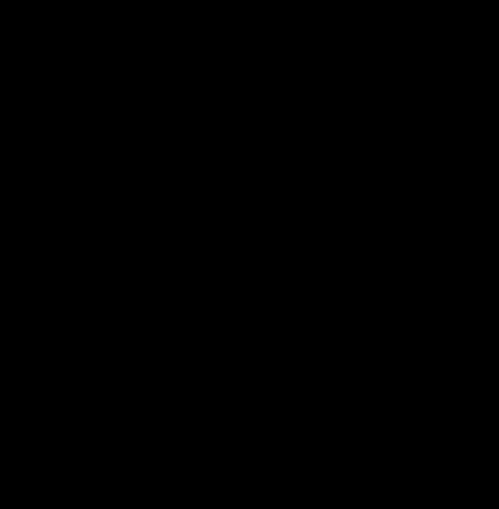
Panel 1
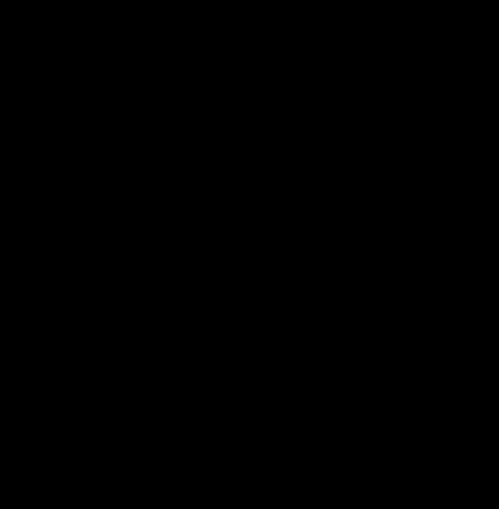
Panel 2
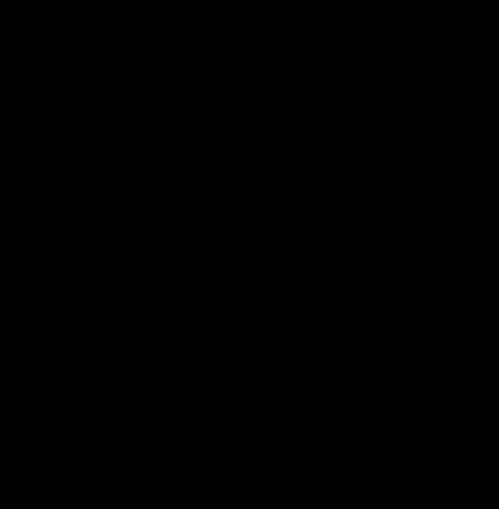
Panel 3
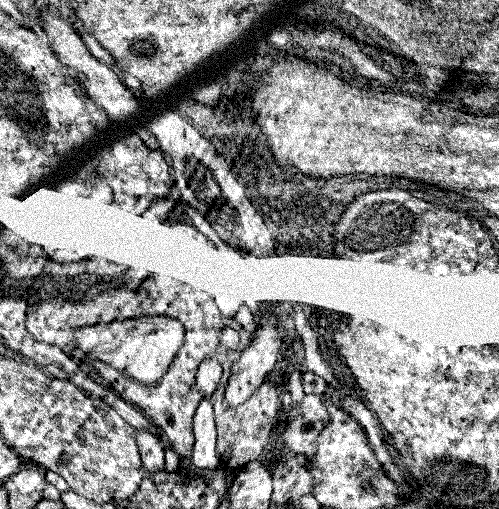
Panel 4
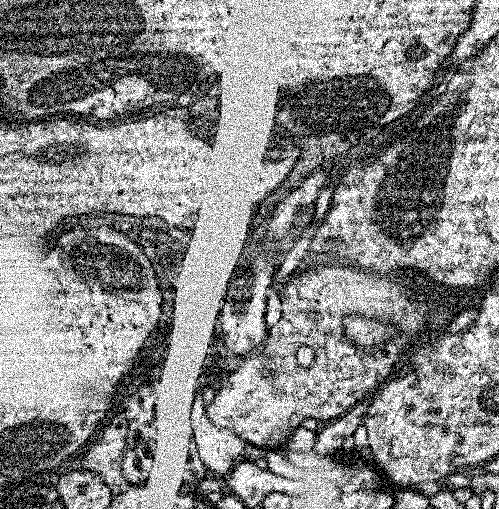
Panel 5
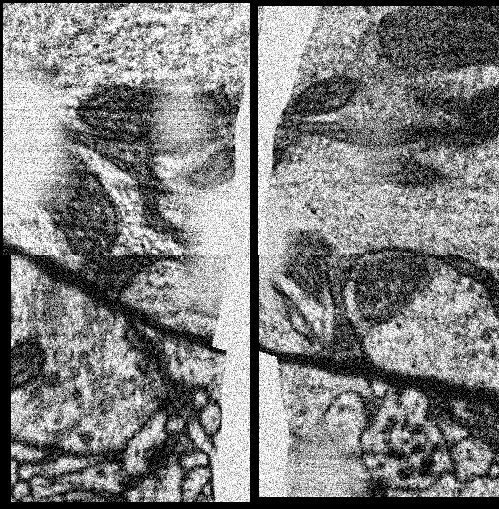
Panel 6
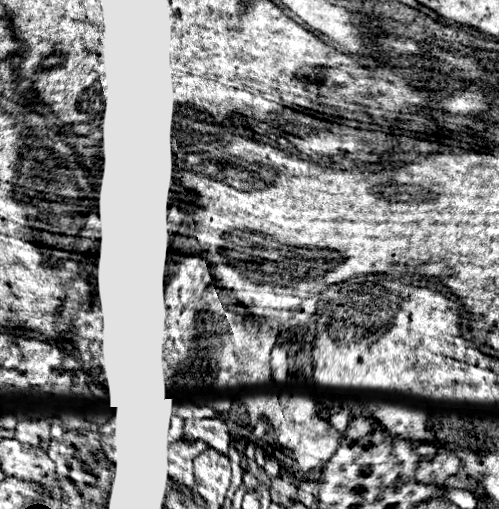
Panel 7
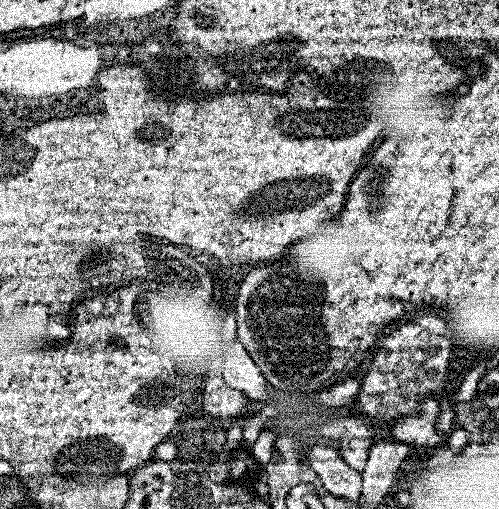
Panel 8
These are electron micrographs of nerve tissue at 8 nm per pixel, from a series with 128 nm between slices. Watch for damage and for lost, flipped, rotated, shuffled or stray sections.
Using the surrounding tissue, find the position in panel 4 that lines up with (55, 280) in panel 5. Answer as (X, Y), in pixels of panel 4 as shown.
(429, 241)

